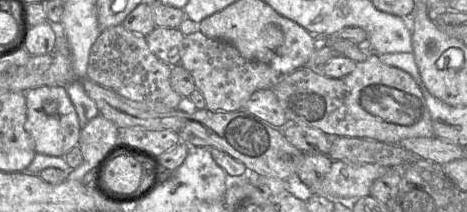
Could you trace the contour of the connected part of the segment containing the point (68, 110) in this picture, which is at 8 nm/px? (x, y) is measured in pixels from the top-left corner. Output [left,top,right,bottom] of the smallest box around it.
[25,85,81,157]

